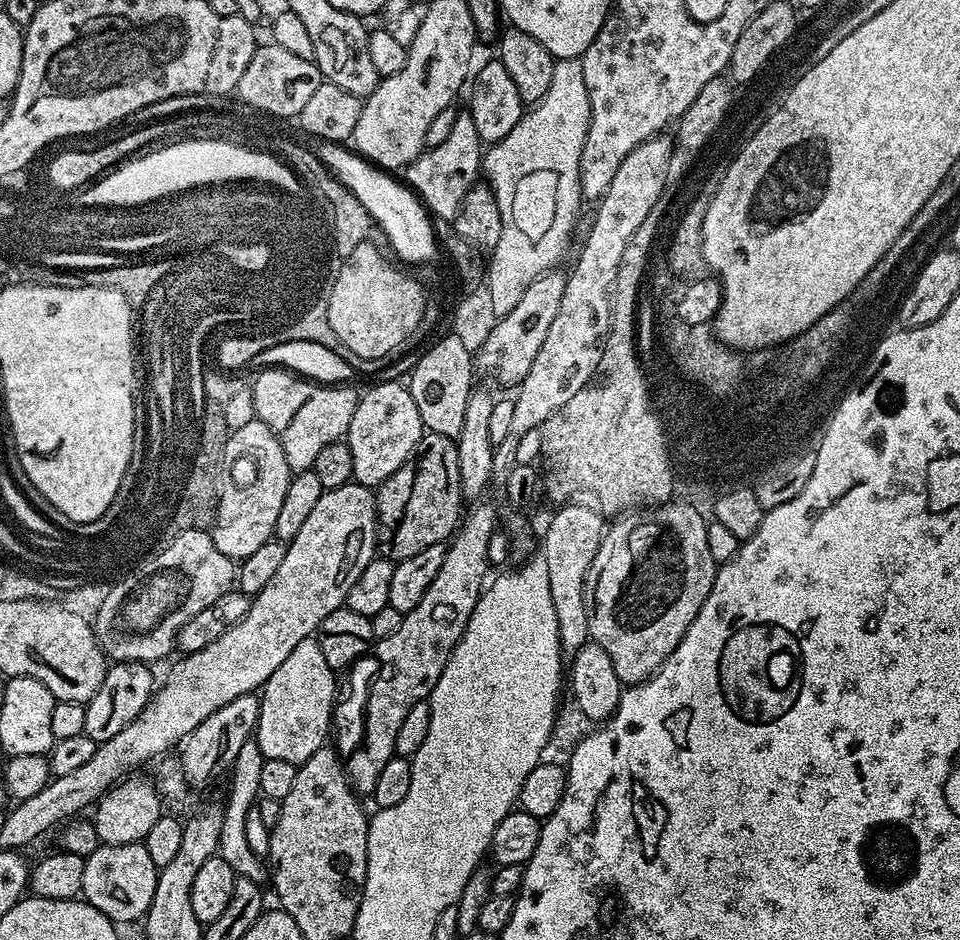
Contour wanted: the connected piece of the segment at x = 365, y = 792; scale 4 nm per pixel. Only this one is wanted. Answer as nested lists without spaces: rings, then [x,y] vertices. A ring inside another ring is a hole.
[[[476,502],[467,509],[466,515],[461,519],[459,528],[456,529],[450,543],[447,545],[448,553],[442,562],[434,582],[430,582],[430,590],[422,597],[422,602],[414,606],[414,610],[404,613],[402,626],[390,634],[390,638],[376,640],[374,644],[374,656],[380,659],[380,673],[372,684],[372,689],[367,689],[366,699],[362,704],[362,739],[360,748],[354,750],[345,761],[345,772],[352,784],[352,789],[361,797],[371,797],[374,785],[378,782],[380,771],[390,762],[390,758],[396,755],[396,743],[398,742],[398,730],[402,726],[410,706],[425,703],[431,697],[438,678],[442,678],[442,670],[446,670],[446,662],[452,656],[454,646],[462,638],[465,626],[470,622],[470,614],[474,614],[474,606],[480,601],[480,593],[486,587],[484,575],[490,571],[488,563],[488,551],[490,550],[490,538],[498,531],[496,524],[496,512],[485,502]]]

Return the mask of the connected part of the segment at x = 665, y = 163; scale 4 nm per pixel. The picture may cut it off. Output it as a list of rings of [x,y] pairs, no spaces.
[[[657,134],[644,143],[640,143],[626,156],[614,179],[607,190],[599,199],[599,204],[590,230],[586,236],[586,242],[576,260],[576,264],[567,275],[566,289],[563,290],[561,305],[558,306],[557,317],[550,326],[538,355],[534,358],[526,378],[520,381],[515,395],[516,405],[514,406],[513,421],[509,425],[509,433],[506,438],[493,447],[491,460],[491,489],[496,492],[503,492],[506,488],[510,472],[517,463],[517,450],[519,439],[526,434],[526,430],[540,427],[550,414],[556,412],[562,406],[578,394],[593,378],[601,361],[601,350],[604,339],[608,336],[609,318],[611,316],[611,288],[617,278],[617,266],[621,264],[622,254],[635,230],[645,222],[646,216],[654,208],[656,201],[665,195],[666,182],[670,176],[670,166],[674,164],[675,145],[671,135]]]

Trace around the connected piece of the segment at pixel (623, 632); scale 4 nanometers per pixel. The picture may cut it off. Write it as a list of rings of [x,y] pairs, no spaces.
[[[691,502],[686,508],[663,511],[646,508],[621,513],[605,529],[598,554],[594,554],[594,562],[590,562],[584,583],[588,634],[591,643],[602,646],[602,650],[610,654],[621,685],[642,684],[664,665],[678,642],[682,642],[686,630],[690,630],[690,622],[694,622],[714,586],[718,565],[706,542],[708,524],[697,508]]]

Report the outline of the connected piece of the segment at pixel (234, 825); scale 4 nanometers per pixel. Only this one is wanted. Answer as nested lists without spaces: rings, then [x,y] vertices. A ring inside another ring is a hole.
[[[249,739],[239,750],[236,757],[230,760],[232,777],[228,780],[228,801],[223,801],[222,834],[220,835],[220,850],[218,855],[234,869],[237,876],[250,878],[250,882],[263,885],[269,879],[270,872],[265,861],[246,846],[245,816],[255,809],[261,794],[258,781],[262,771],[264,755],[255,739]]]

